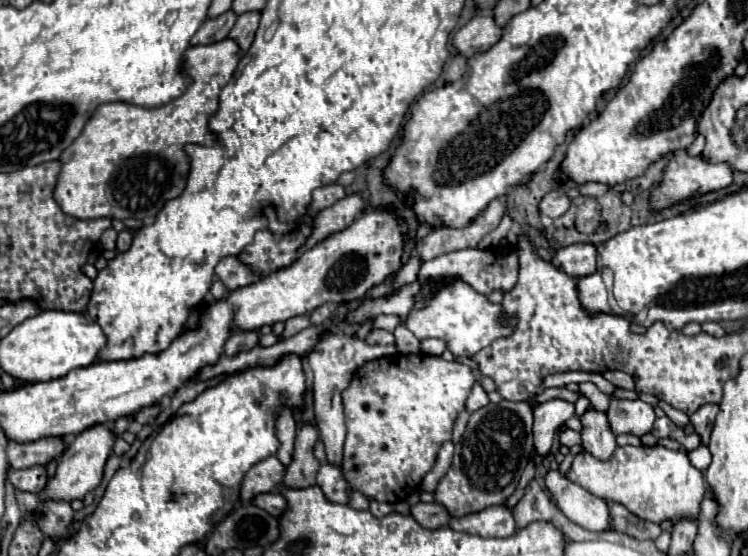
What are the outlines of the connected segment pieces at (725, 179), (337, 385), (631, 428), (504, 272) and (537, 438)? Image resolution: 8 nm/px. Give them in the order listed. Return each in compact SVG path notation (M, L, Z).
M680 150L680 152L674 152L664 176L662 176L662 182L660 186L652 192L652 208L666 208L666 206L672 206L674 202L682 202L686 198L692 198L692 196L702 196L706 192L712 192L712 190L720 190L720 188L726 188L732 184L732 168L728 164L712 164L712 162L704 162L700 156L688 156L686 150Z
M328 330L320 336L318 344L314 350L308 352L308 364L314 372L314 414L316 414L316 426L320 440L324 442L326 448L326 462L340 468L342 466L342 450L344 450L344 440L346 440L346 424L344 424L344 414L342 414L342 392L348 388L352 376L356 374L358 368L362 368L366 362L396 354L396 346L392 348L380 348L366 344L360 338L346 336L336 330Z
M610 398L608 424L614 434L634 434L642 438L652 432L656 420L654 408L642 400L618 400Z
M510 248L510 252L492 252L492 250L458 250L458 252L450 252L450 254L444 254L436 260L430 260L430 262L424 262L418 276L420 280L424 282L440 282L440 280L448 280L448 278L458 278L466 284L470 284L476 292L480 294L490 294L494 290L502 290L502 292L508 292L516 286L518 282L518 272L520 272L520 262L518 262L518 252L516 248Z
M550 400L534 408L534 450L538 456L546 456L552 448L552 440L558 434L558 426L574 414L574 404L566 400Z

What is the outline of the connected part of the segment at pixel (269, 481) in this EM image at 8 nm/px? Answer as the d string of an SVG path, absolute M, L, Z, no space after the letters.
M270 456L268 460L262 460L260 464L254 464L242 482L240 498L242 502L254 500L258 494L266 494L276 490L276 486L284 480L284 466L276 456Z

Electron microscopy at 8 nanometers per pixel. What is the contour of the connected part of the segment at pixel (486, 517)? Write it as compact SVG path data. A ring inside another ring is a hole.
M492 506L484 508L482 512L450 518L448 524L452 530L476 534L482 538L508 538L516 532L516 522L512 512L506 506Z

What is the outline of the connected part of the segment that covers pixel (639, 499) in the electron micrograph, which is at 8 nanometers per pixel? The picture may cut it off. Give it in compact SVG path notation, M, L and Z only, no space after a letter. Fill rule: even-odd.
M618 446L610 460L596 460L588 452L580 452L568 472L568 480L576 482L590 494L626 506L634 516L648 522L678 522L682 518L696 520L706 486L704 474L694 468L686 454L664 446Z

